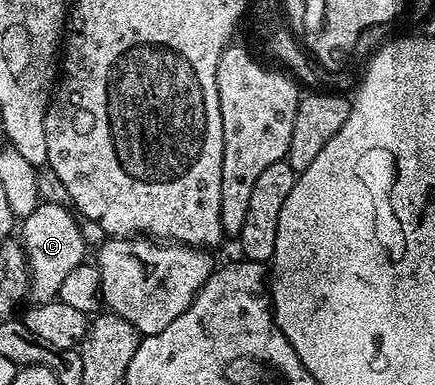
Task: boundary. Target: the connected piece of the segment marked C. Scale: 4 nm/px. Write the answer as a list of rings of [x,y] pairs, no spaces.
[[[45,201],[37,205],[35,211],[31,211],[31,215],[27,215],[20,222],[19,244],[25,250],[25,257],[29,261],[29,297],[34,302],[54,300],[59,287],[63,287],[65,276],[86,260],[87,246],[82,222],[68,204]]]

